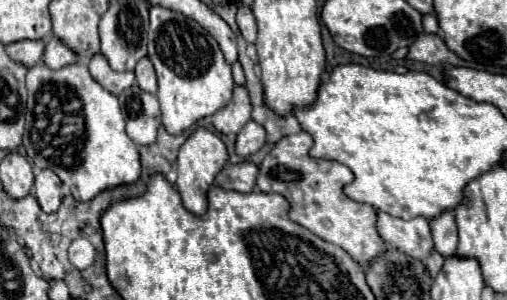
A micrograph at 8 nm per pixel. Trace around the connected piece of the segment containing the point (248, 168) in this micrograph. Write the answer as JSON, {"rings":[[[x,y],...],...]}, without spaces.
{"rings":[[[251,162],[241,164],[227,164],[215,178],[219,188],[223,190],[235,190],[235,192],[251,192],[255,190],[259,168]]]}

